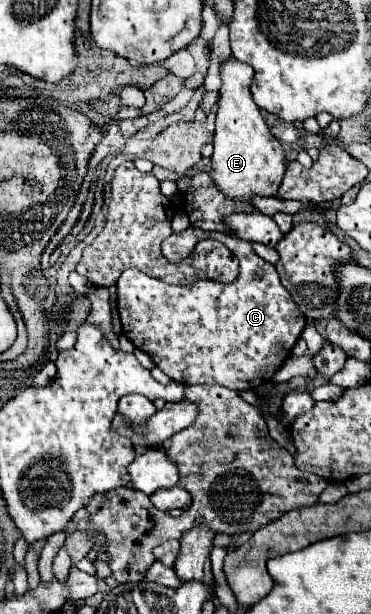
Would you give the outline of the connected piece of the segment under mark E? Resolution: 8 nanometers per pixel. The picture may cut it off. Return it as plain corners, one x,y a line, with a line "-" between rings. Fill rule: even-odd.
225,59
221,61
219,67
221,75
221,89
219,89
218,109
215,119
215,139
213,139
213,157
211,157
211,177
217,181
219,189
225,189
229,197
239,197
239,199
249,199
251,195
265,195
273,197
281,185
281,177
285,173
285,155
279,145
279,141
271,135
267,123
261,117
261,109
253,103
251,99
251,79
253,79
253,67
247,63
241,63
239,59

